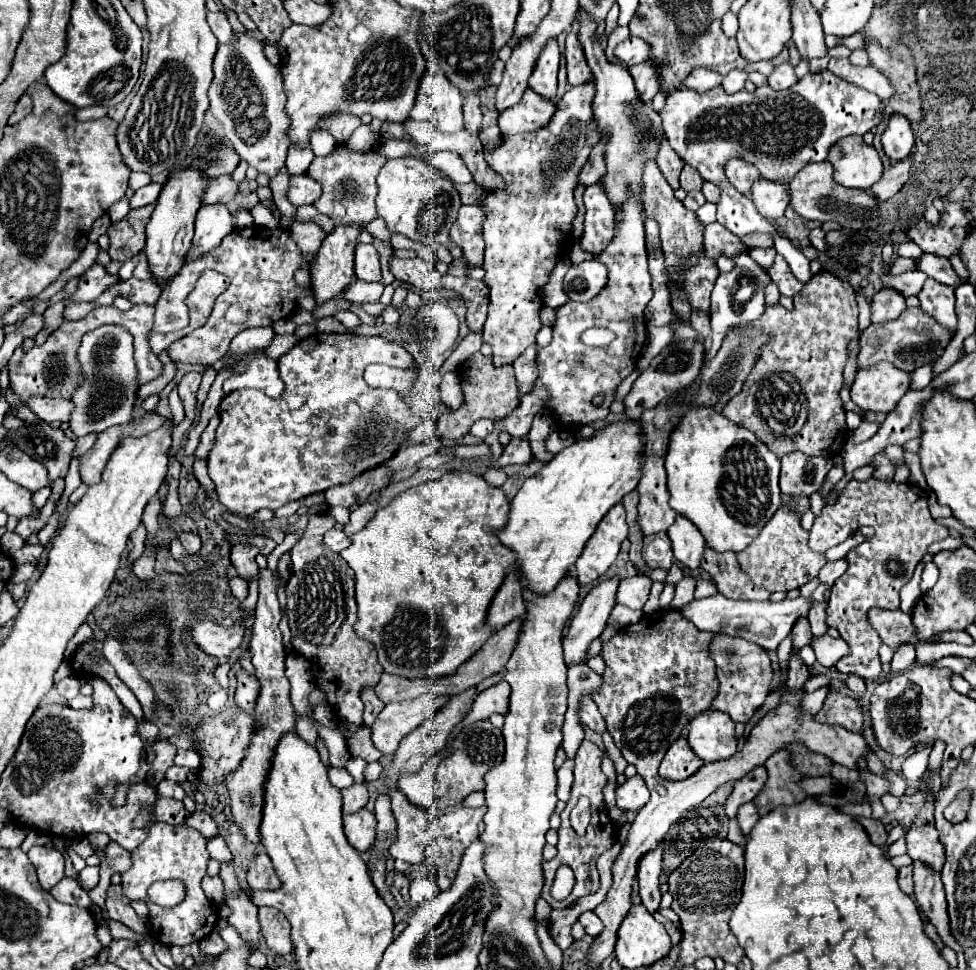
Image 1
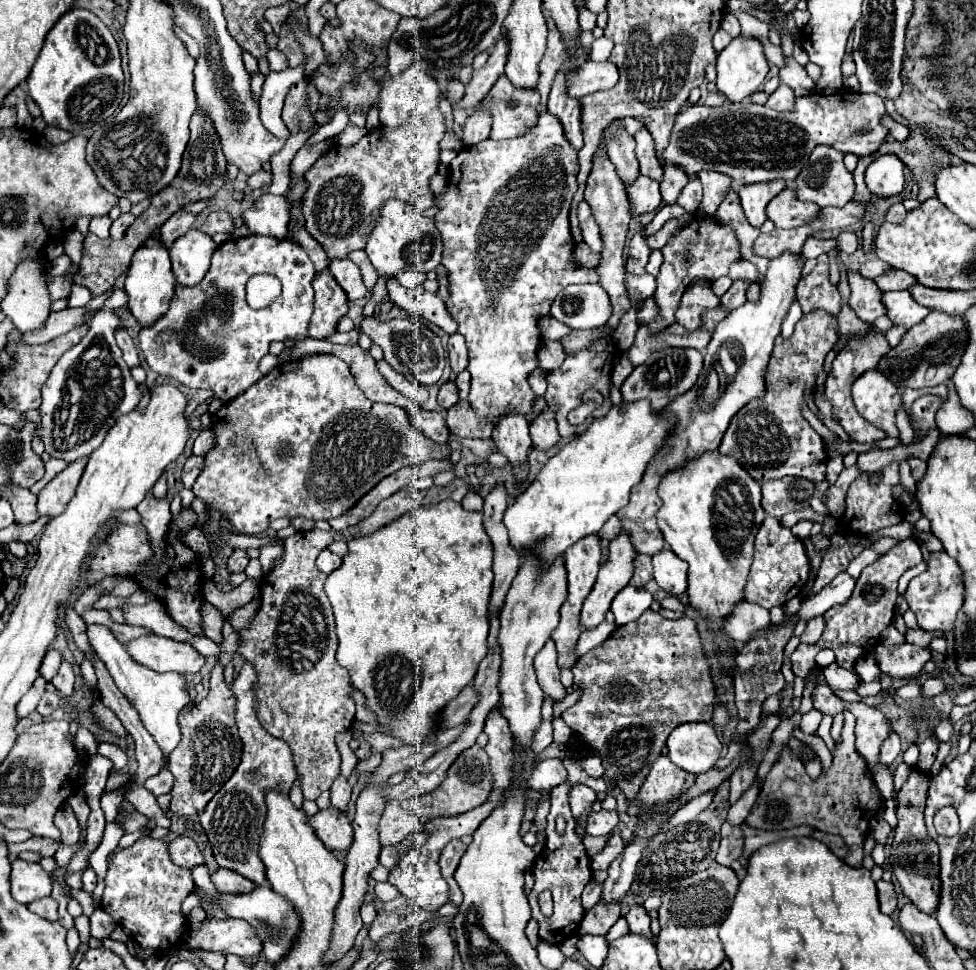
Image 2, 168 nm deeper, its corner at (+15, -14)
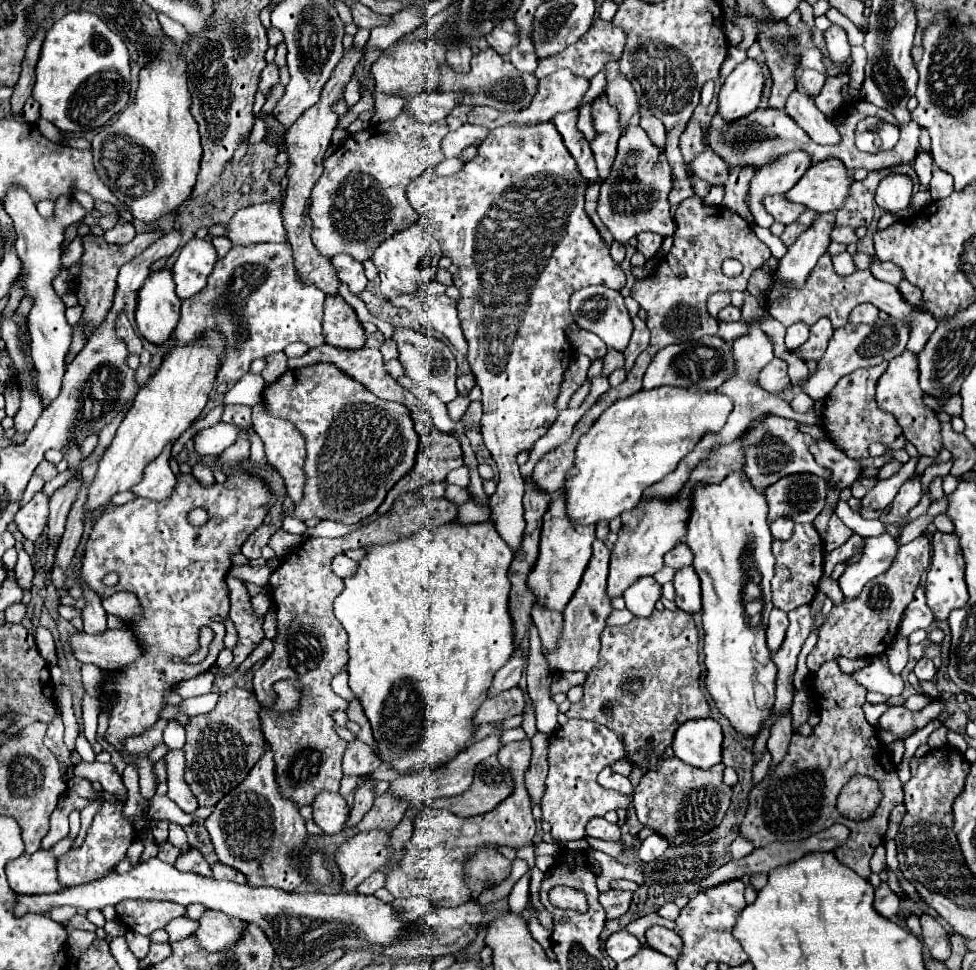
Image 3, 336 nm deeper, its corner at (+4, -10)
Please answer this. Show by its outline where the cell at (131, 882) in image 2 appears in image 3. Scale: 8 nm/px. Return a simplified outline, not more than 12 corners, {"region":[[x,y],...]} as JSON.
{"region":[[124,900],[118,918],[142,936],[186,908],[158,900]]}

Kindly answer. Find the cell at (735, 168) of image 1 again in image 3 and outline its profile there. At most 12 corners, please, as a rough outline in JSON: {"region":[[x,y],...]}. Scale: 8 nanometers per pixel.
{"region":[[710,148],[692,160],[692,172],[706,182],[724,184],[728,166]]}

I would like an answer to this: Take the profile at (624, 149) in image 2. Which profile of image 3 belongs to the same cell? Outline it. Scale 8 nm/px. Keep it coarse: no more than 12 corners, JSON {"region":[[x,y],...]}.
{"region":[[618,60],[604,64],[608,102],[620,110],[626,126],[638,112],[632,84],[618,68]]}

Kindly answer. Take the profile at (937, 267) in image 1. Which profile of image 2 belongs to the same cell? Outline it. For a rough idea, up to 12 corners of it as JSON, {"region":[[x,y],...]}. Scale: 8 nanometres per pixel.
{"region":[[895,268],[877,276],[881,290],[907,290],[913,276]]}

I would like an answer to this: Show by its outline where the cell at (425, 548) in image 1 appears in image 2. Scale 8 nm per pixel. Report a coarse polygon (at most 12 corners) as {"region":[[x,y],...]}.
{"region":[[441,500],[349,540],[337,662],[421,746],[487,654],[493,546]]}

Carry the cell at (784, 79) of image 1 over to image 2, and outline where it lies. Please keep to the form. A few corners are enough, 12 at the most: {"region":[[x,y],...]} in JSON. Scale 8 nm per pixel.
{"region":[[781,84],[767,100],[773,110],[791,110],[795,94]]}

